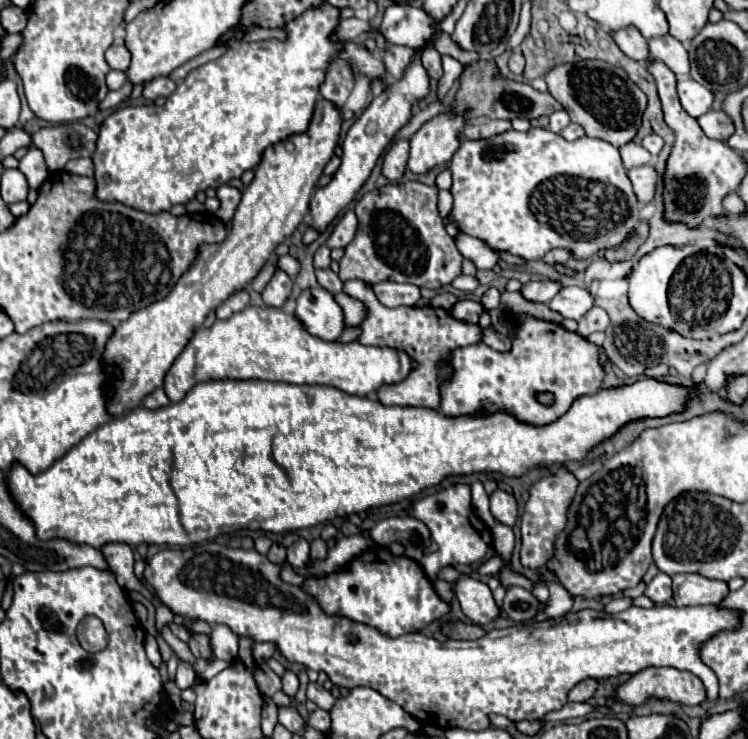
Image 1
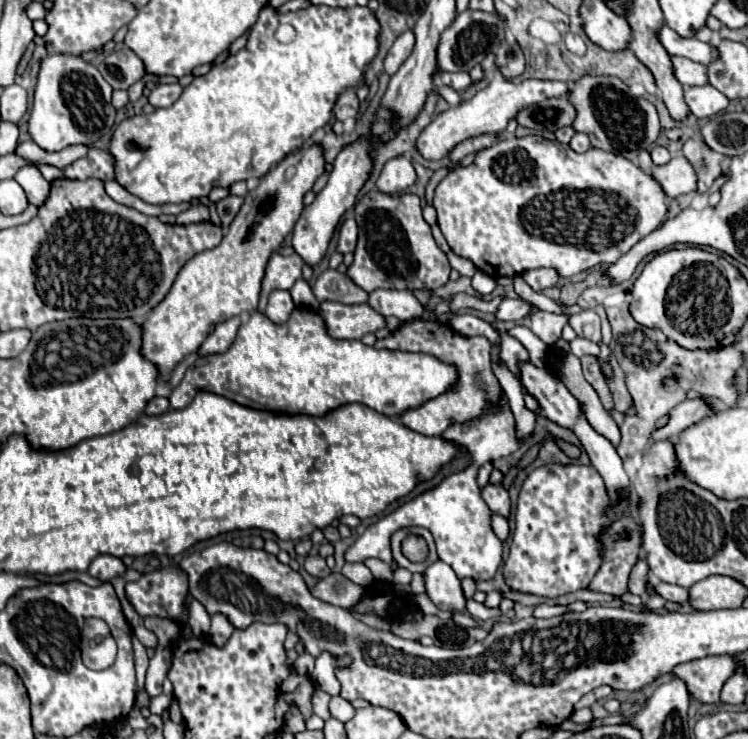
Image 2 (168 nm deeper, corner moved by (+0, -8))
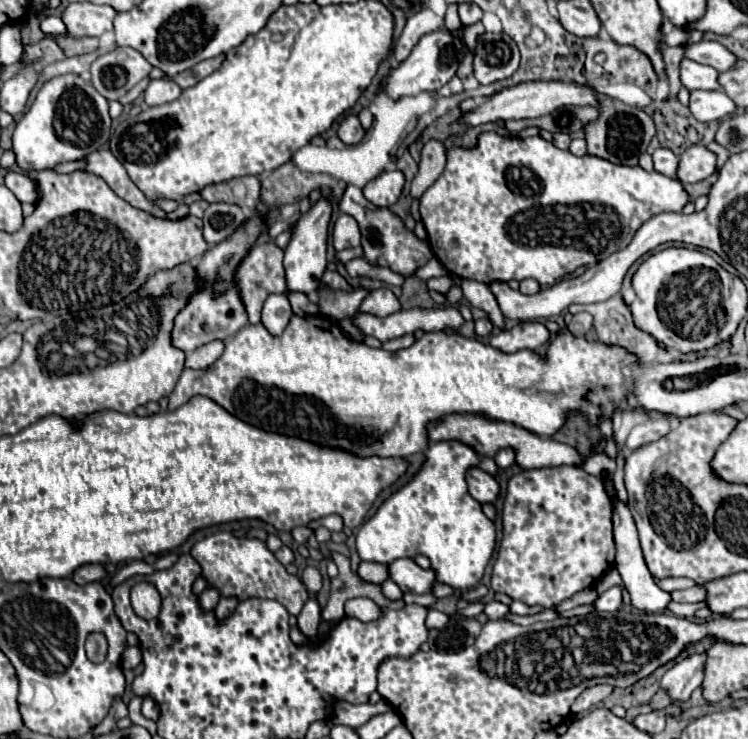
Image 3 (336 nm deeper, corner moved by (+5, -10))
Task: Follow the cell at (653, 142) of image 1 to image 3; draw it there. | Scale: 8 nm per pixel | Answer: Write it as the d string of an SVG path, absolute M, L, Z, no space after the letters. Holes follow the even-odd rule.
M656 149L652 153L652 159L654 159L654 169L666 177L674 177L676 175L676 169L678 169L678 155L674 155L670 149Z

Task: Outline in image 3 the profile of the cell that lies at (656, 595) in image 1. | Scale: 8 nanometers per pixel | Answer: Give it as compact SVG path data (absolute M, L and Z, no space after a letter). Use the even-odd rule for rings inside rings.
M692 587L692 589L684 589L684 591L672 591L672 601L676 603L700 603L704 601L704 587Z

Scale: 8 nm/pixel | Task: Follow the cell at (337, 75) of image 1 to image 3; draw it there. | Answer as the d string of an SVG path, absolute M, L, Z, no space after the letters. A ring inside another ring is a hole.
M356 115L344 117L344 121L340 123L340 129L338 129L338 137L340 137L346 145L352 145L352 143L362 141L362 137L364 137L364 127L360 125L360 119L358 119Z

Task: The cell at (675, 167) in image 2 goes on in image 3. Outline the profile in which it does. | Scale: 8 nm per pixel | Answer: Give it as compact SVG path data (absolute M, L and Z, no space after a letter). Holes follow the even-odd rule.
M694 145L680 155L676 179L680 183L698 183L716 171L716 157L704 145Z

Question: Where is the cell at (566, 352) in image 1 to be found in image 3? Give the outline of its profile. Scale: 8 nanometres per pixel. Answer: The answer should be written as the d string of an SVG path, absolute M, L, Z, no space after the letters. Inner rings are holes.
M460 441L432 443L430 449L426 451L426 463L418 471L418 475L400 491L390 495L382 503L378 513L360 527L356 535L356 549L360 559L388 565L394 559L414 557L416 553L422 553L432 561L432 567L436 569L436 579L440 583L446 583L456 591L476 587L484 575L484 569L496 545L494 523L486 519L486 515L482 513L482 505L468 493L468 485L466 485L468 469L478 467L478 463L480 463L480 455L476 453L474 447L466 443L460 443Z

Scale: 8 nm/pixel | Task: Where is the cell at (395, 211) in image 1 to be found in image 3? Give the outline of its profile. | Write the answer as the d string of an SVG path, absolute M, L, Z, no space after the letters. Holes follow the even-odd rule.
M350 185L340 201L340 211L354 217L360 225L360 233L362 233L362 251L364 251L364 259L370 265L378 265L378 267L388 267L396 273L400 273L402 277L414 277L416 271L428 263L428 259L432 257L432 249L428 241L422 241L416 237L414 231L410 231L404 223L402 217L398 217L396 213L392 213L388 207L374 207L358 187Z

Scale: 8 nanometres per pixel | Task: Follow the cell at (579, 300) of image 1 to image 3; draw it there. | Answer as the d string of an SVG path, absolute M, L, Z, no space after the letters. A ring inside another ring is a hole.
M522 321L514 325L512 329L506 329L502 333L490 335L488 343L504 353L514 353L520 349L540 349L550 339L550 331L540 321Z

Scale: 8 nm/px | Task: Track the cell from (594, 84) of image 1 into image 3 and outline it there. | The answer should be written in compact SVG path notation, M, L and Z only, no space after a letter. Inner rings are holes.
M600 97L598 99L598 119L586 123L586 141L588 153L608 159L618 165L638 165L640 153L646 151L650 139L656 133L656 125L648 113L638 107L630 107L614 97Z

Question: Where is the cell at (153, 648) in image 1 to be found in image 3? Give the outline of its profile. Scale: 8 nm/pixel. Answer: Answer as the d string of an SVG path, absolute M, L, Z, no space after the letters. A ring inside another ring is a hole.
M147 697L143 700L141 712L146 718L157 721L160 715L160 708L155 700Z

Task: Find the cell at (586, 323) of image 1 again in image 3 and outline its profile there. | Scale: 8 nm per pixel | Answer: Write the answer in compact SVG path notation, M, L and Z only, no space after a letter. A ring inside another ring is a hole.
M576 313L568 323L568 331L574 337L584 337L592 329L592 315L590 313Z

